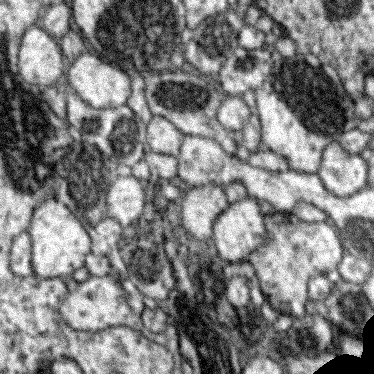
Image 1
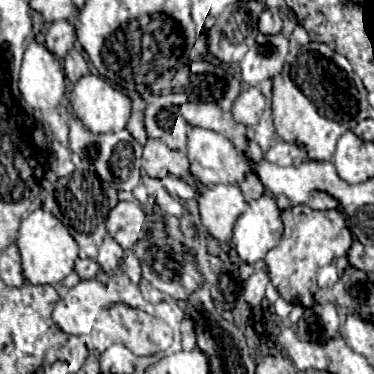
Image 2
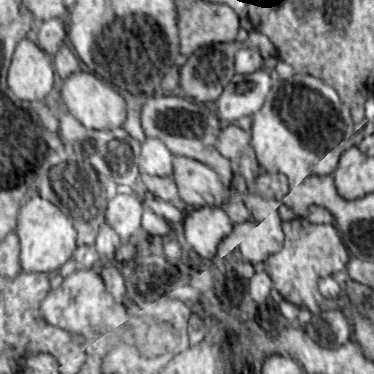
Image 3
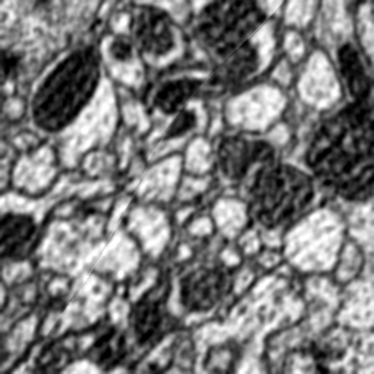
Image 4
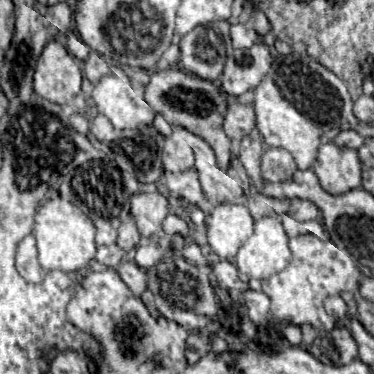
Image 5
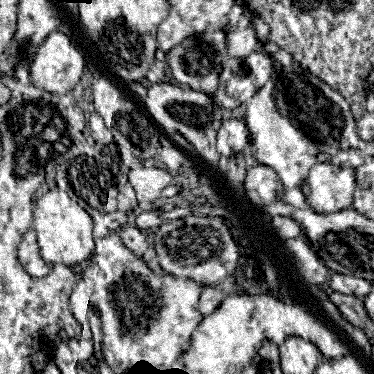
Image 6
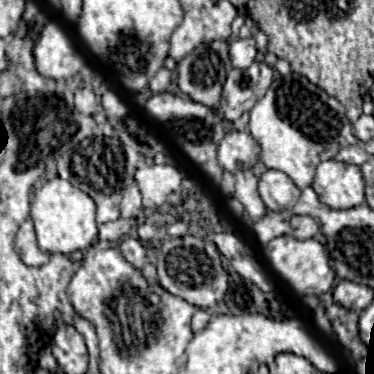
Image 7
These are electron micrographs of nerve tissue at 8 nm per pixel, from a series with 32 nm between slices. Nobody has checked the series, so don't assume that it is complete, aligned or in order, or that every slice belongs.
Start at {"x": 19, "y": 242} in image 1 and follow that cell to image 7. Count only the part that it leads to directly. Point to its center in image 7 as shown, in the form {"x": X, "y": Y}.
{"x": 26, "y": 242}

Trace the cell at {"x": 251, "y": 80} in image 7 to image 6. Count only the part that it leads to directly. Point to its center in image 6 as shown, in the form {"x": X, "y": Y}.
{"x": 240, "y": 80}

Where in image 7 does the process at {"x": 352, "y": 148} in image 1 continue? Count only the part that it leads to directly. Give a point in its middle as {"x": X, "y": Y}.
{"x": 352, "y": 155}

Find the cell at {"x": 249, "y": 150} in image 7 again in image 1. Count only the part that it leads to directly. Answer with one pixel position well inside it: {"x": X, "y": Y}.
{"x": 234, "y": 114}

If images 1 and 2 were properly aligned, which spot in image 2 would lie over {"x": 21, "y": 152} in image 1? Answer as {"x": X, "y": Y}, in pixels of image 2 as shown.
{"x": 9, "y": 161}

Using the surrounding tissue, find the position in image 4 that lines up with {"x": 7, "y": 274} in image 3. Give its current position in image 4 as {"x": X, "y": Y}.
{"x": 346, "y": 277}

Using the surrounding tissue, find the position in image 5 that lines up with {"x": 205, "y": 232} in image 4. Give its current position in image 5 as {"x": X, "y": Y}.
{"x": 171, "y": 231}

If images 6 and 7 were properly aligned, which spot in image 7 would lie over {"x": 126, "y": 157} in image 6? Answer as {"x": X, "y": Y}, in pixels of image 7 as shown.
{"x": 132, "y": 157}

